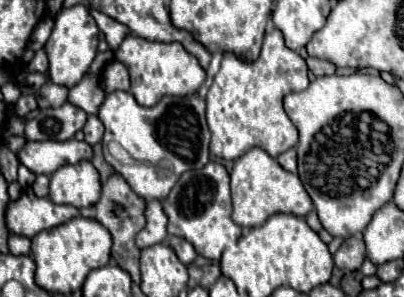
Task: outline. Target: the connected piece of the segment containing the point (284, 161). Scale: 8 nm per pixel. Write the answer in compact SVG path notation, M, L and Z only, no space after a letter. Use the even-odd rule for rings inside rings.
M294 148L286 150L284 154L278 156L278 162L280 162L280 166L282 166L284 170L288 170L288 172L296 172L296 150L294 150Z

